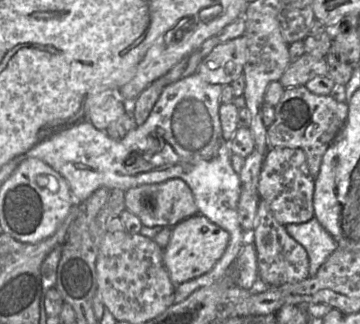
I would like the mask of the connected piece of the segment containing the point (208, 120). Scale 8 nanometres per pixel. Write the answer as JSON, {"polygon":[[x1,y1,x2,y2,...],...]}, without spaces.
{"polygon":[[196,72,165,85,145,123,127,131,124,138,112,139,103,130,96,129,88,120,82,120,35,145,24,153,24,159,40,159,59,172,68,182,74,199,79,203,101,187,109,190,120,189,126,192,130,188,144,184,162,183,173,178,182,179,194,195,198,213,229,233,229,242,224,254,211,268,217,271,228,260,224,264,224,272,226,272,241,252,248,233,242,228,238,214,241,180,239,174,232,167,231,156,233,153,230,141,223,136,219,117,222,88,220,84,206,82]]}

